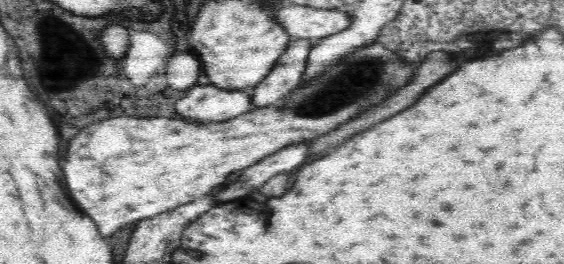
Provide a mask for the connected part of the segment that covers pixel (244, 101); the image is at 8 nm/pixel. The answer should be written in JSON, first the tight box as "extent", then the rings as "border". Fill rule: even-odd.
{"extent":[176,84,252,122],"border":[[[208,84],[195,86],[176,102],[176,112],[182,118],[192,118],[200,122],[224,122],[228,118],[240,116],[252,108],[252,88],[222,90]]]}

